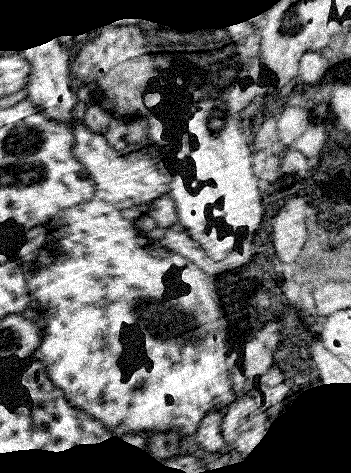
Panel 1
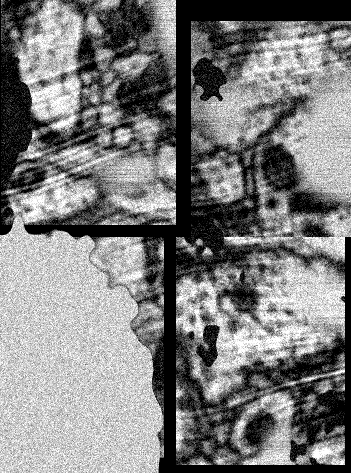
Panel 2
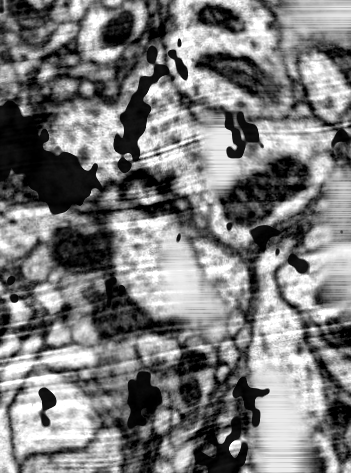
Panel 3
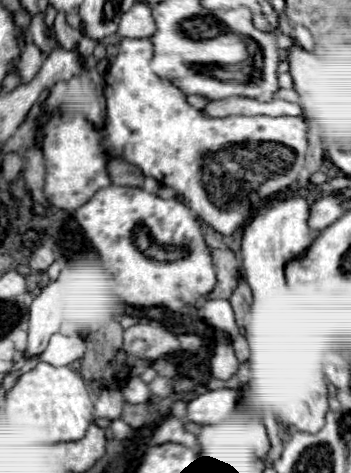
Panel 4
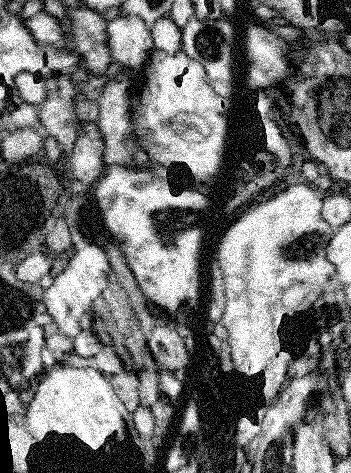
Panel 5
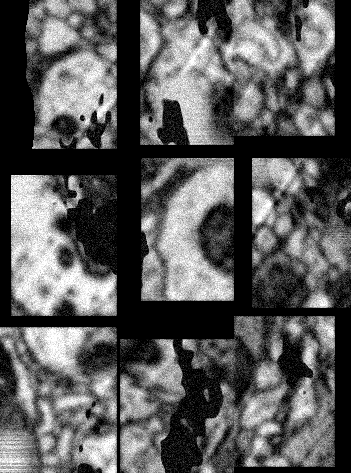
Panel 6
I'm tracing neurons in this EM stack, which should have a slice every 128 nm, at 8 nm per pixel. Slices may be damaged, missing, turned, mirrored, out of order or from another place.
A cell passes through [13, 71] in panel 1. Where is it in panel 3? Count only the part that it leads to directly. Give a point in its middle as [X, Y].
[328, 89]

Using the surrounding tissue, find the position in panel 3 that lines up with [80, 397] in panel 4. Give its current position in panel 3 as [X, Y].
[88, 412]

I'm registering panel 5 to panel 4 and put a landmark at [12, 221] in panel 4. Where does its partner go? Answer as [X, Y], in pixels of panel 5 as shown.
[38, 205]

